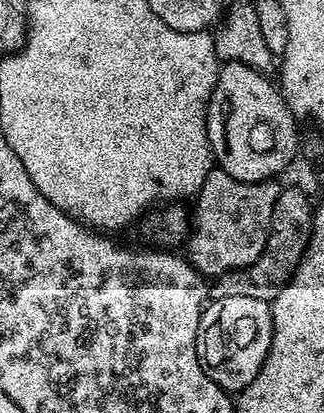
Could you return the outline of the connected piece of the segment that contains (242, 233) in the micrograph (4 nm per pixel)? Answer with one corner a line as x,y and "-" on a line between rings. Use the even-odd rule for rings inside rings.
211,169
194,199
195,218
193,214
189,222
189,233
186,235
187,261
204,276
228,274
230,270
240,270
253,264
253,260
261,256
267,243
273,204
277,204
280,189
280,183
275,180
242,182
226,174
224,170

